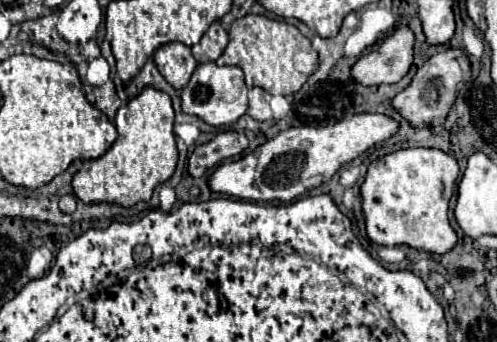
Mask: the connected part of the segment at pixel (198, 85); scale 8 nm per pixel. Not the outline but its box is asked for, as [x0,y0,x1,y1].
[182,63,248,127]

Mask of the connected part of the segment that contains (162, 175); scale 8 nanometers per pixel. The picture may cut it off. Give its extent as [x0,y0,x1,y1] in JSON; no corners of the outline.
[74,87,178,207]

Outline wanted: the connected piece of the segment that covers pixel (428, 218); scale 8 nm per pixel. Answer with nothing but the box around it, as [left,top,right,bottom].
[362,149,460,255]

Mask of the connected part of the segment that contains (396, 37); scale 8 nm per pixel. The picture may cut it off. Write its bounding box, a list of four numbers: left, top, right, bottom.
[352,25,414,85]

